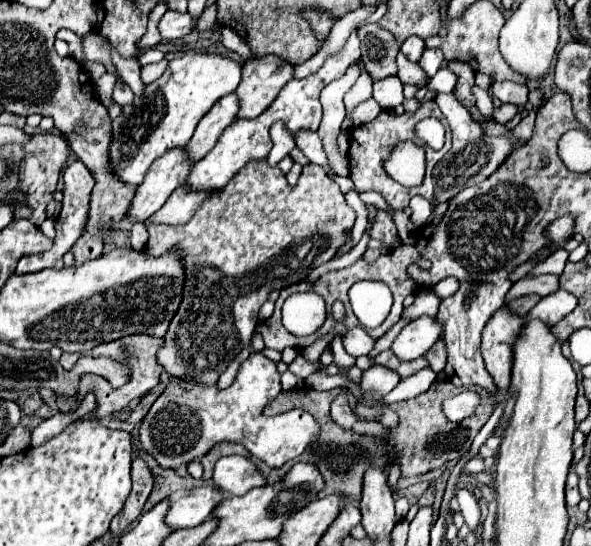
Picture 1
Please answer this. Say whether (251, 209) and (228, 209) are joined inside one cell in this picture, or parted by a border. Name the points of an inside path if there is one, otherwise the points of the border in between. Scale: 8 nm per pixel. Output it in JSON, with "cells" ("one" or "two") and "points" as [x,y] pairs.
{"cells":"one","points":[[239,207]]}

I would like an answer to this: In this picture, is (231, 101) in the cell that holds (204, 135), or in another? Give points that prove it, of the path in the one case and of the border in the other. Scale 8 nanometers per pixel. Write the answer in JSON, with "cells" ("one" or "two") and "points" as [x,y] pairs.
{"cells":"one","points":[[203,129]]}

